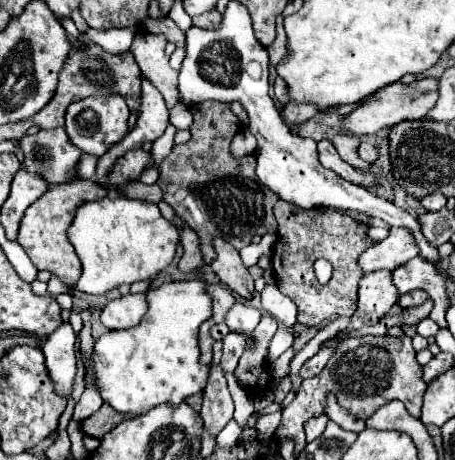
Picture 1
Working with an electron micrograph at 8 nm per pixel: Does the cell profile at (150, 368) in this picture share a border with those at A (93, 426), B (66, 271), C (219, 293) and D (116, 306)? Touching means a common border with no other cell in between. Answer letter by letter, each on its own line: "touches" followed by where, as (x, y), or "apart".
A: touches (116, 409)
B: apart
C: touches (211, 301)
D: touches (139, 321)

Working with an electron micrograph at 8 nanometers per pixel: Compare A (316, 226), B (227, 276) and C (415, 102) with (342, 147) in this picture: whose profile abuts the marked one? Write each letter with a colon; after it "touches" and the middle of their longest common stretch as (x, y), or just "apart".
A: apart
B: apart
C: touches (351, 134)

